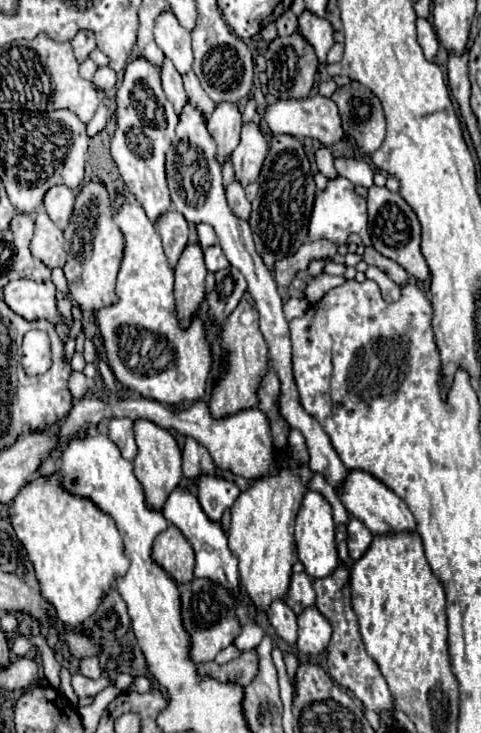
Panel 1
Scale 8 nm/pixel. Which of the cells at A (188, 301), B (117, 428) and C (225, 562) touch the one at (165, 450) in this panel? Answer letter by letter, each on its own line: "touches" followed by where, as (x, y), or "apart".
A: apart
B: touches (134, 440)
C: touches (169, 493)

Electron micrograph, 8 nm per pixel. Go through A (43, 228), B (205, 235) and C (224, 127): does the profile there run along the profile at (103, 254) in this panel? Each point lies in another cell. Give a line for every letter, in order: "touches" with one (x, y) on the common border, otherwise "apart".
A: touches (64, 249)
B: apart
C: apart

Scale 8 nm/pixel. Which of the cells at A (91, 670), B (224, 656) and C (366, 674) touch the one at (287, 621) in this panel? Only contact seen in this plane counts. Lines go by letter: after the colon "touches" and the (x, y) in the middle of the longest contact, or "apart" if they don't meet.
A: apart
B: apart
C: apart

